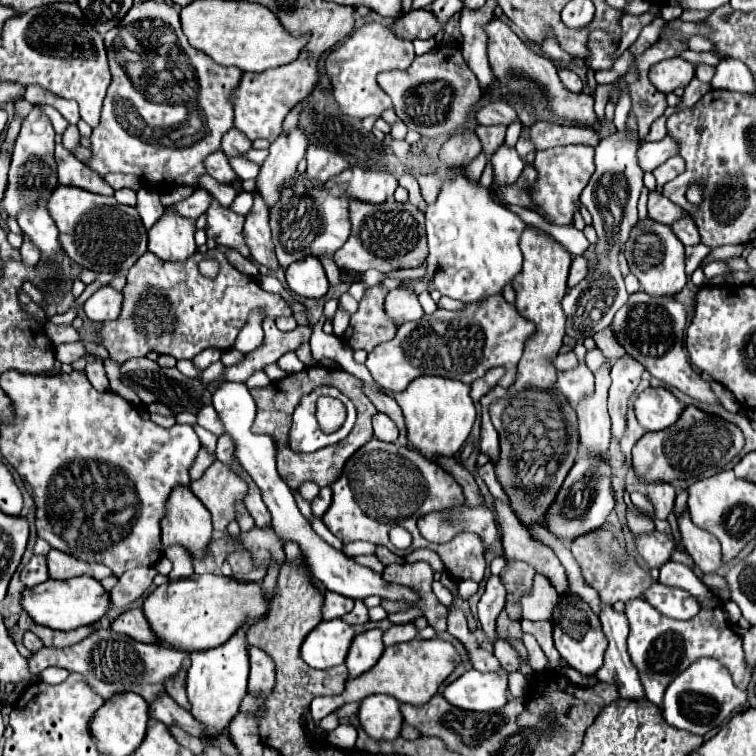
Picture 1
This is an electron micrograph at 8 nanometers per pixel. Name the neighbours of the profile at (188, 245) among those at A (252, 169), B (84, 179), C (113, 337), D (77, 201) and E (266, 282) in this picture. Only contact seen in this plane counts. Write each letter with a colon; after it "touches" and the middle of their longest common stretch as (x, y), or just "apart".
A: apart
B: apart
C: touches (169, 261)
D: touches (147, 239)
E: apart

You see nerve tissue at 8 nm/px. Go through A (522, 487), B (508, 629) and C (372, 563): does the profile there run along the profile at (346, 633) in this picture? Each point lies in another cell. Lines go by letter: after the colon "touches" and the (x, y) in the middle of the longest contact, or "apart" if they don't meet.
A: apart
B: apart
C: apart

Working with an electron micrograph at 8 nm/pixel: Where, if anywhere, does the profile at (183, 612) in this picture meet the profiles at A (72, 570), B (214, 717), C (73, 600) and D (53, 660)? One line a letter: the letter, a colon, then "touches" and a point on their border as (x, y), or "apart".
A: apart
B: touches (219, 643)
C: apart
D: touches (175, 648)

